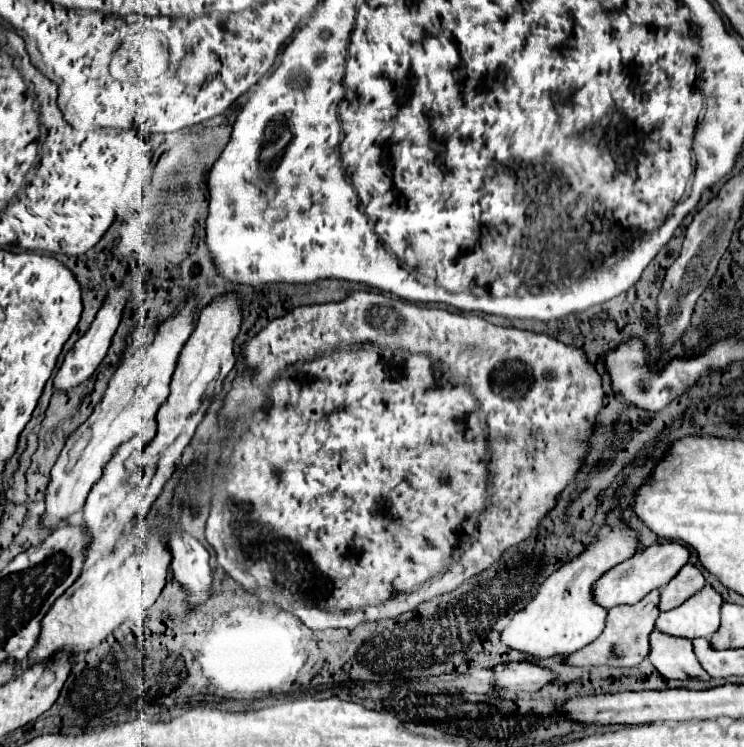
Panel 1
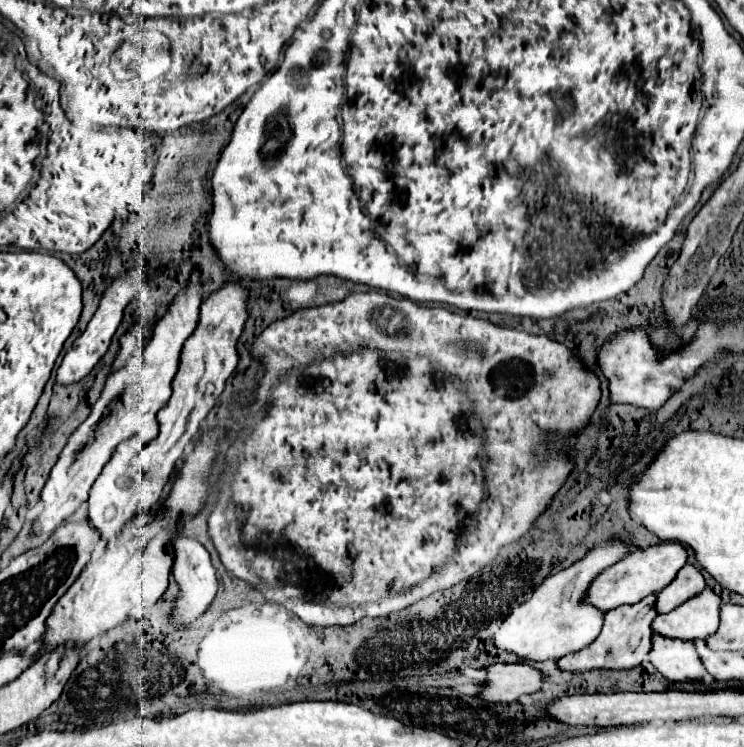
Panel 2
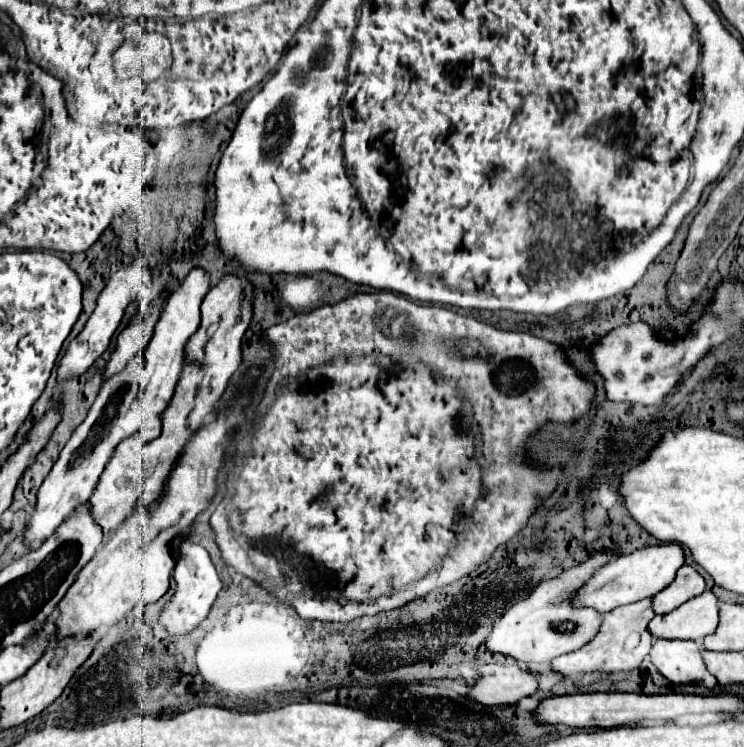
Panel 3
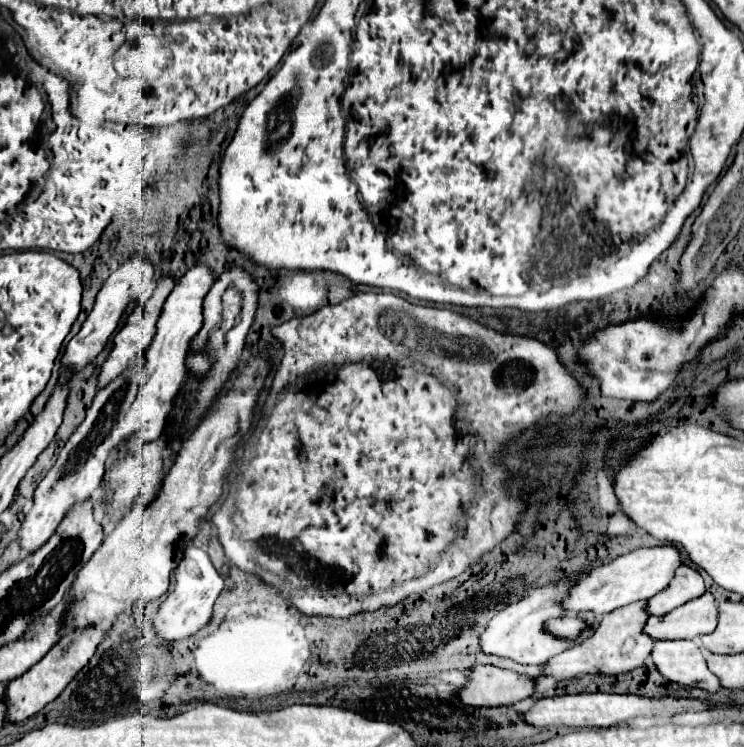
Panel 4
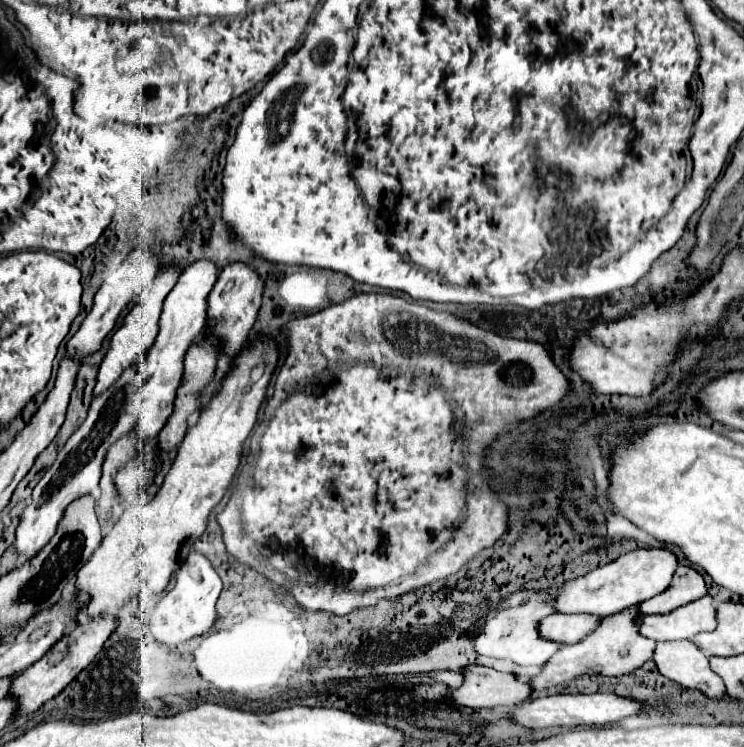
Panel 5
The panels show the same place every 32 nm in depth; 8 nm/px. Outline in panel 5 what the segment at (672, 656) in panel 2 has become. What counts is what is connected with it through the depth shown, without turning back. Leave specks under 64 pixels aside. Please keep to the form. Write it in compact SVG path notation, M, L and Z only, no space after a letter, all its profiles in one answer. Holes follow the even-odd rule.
M690 640L656 642L654 662L666 678L686 688L702 690L710 698L718 698L726 692L720 676L710 670L704 652Z

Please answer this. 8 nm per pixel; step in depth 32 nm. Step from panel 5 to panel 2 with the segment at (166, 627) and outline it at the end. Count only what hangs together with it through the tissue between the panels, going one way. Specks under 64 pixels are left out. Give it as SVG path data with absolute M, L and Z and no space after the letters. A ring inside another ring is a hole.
M174 534L172 546L174 546L172 574L180 586L180 598L176 600L176 612L172 614L172 618L182 624L188 624L194 618L198 618L206 610L206 606L212 602L212 598L216 594L216 570L210 564L208 550L198 540L180 538L178 534Z

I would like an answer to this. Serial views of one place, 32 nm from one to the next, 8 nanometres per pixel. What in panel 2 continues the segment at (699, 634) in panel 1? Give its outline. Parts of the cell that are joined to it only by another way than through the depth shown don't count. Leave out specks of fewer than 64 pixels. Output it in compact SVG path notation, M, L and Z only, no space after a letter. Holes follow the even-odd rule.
M704 588L700 596L684 602L680 608L658 614L652 622L652 630L668 638L708 638L718 628L720 602L720 596L712 588Z

